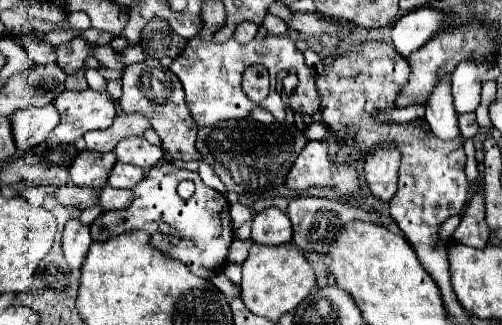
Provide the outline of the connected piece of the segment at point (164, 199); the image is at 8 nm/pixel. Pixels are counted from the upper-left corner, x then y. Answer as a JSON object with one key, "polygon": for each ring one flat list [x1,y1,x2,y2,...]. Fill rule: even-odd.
{"polygon":[[172,163,156,165,146,171,146,177,134,187,134,201,120,211,104,211,90,225,94,241,108,241,126,231,144,231,150,237,150,245,170,259,182,261,194,275,210,279,212,273,222,273,230,245,234,241,234,229,228,213,228,201,222,193,206,187,198,173,178,169],[182,179,192,179,196,191,190,199,180,199,176,187],[106,227,106,231,98,231]]}

